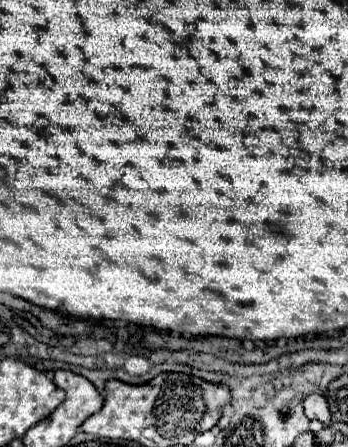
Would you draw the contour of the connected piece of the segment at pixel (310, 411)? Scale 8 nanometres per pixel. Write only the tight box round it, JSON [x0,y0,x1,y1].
[303,395,331,425]

